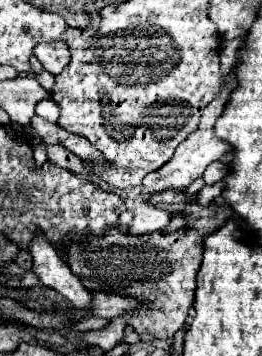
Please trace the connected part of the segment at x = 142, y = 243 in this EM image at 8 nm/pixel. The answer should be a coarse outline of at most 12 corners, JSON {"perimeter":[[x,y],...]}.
{"perimeter":[[185,192],[155,204],[187,226],[151,236],[109,228],[63,258],[85,288],[151,302],[139,334],[187,320],[203,238],[235,216]]}

